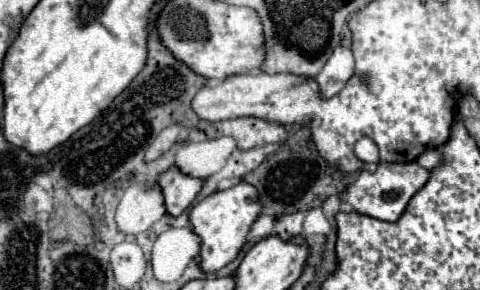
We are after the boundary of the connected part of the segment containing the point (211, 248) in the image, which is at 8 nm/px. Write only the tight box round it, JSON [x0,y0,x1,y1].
[189,182,263,272]

